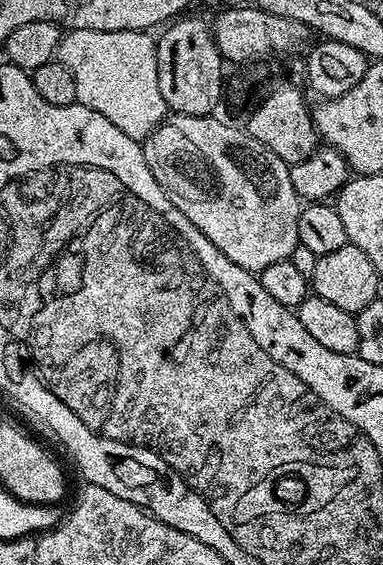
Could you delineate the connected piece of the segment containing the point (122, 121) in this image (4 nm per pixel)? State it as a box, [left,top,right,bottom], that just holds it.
[58,29,169,141]

